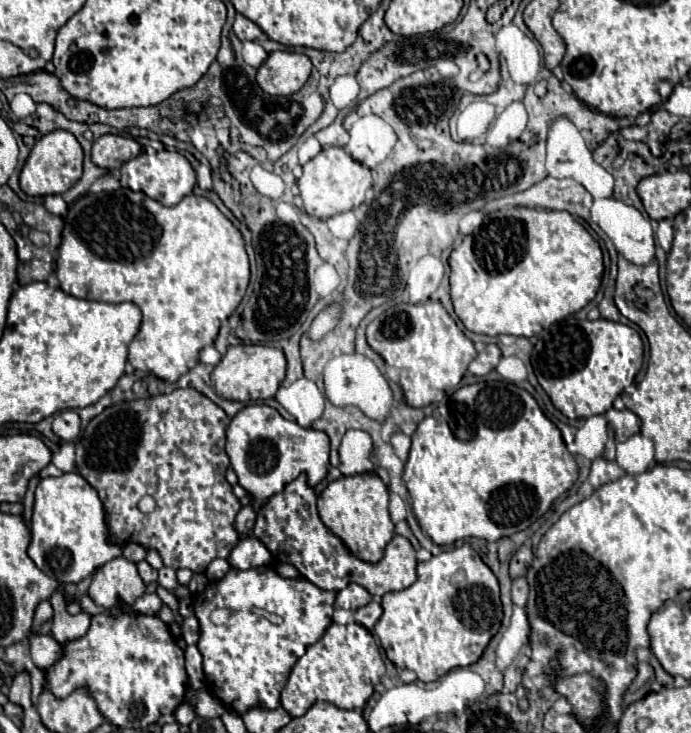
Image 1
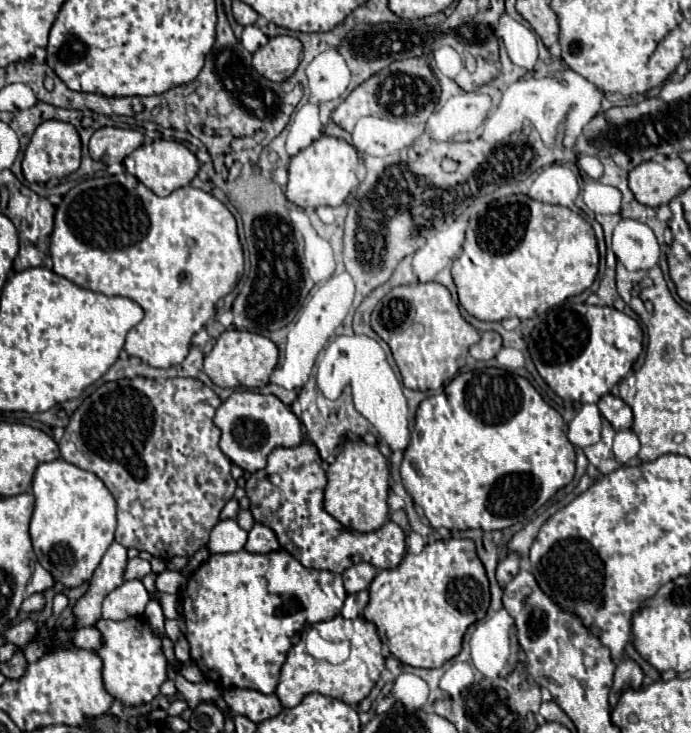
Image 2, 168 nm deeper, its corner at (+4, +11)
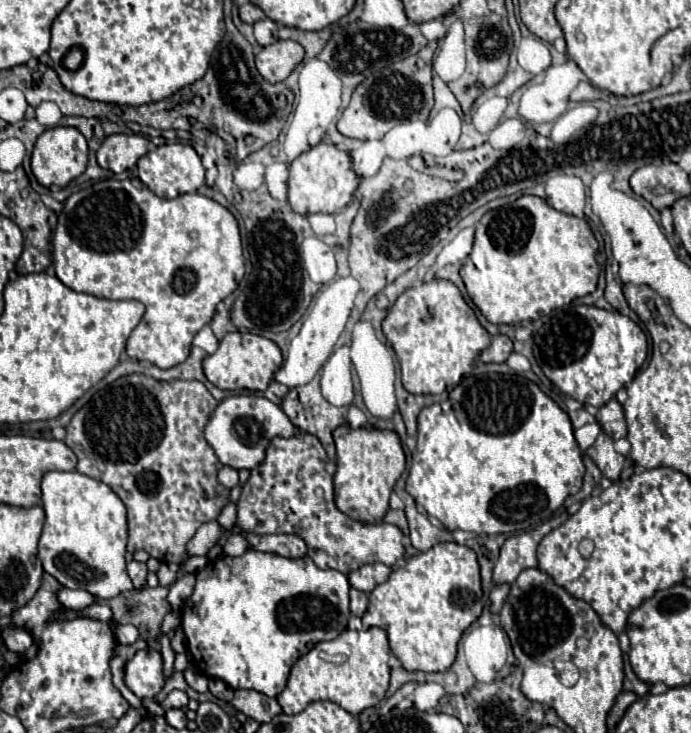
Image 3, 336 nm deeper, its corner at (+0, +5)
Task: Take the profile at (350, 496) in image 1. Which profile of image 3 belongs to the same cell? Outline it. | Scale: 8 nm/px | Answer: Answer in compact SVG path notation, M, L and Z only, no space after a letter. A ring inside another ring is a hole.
M350 425L336 427L332 431L334 443L336 443L336 465L338 471L334 475L334 499L336 507L350 517L362 521L362 523L376 523L384 517L388 511L388 499L392 493L394 483L404 473L404 451L400 445L400 437L394 431L382 431L382 429L352 429Z

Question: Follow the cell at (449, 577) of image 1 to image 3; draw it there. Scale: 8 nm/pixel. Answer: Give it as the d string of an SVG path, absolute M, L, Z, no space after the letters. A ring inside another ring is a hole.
M454 541L438 543L432 549L412 557L404 567L394 569L386 583L380 583L370 591L366 613L362 615L363 630L382 627L388 635L392 653L400 659L402 667L408 671L446 671L456 659L456 645L462 633L480 617L482 613L482 587L480 587L480 567L476 553Z

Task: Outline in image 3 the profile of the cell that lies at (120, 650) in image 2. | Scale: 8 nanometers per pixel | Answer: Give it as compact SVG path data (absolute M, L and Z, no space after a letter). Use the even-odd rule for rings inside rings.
M152 649L138 651L126 663L126 685L140 697L156 697L164 687L164 673L162 673L162 655Z

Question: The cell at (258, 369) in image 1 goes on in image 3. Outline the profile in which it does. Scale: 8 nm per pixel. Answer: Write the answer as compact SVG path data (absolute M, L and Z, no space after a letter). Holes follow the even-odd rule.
M236 331L236 333L226 333L216 353L204 359L204 375L210 383L214 383L220 389L264 391L268 383L274 379L274 373L280 367L280 363L282 363L282 353L274 341L254 333Z

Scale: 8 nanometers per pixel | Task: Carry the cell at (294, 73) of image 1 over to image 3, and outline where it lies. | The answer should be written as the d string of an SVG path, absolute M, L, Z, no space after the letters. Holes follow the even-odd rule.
M276 41L262 47L256 55L256 67L268 83L284 81L304 59L304 49L296 41Z

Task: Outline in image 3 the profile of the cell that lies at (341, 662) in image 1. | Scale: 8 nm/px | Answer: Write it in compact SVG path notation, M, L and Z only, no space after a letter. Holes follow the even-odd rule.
M370 627L366 631L346 629L342 635L338 635L338 639L318 643L310 653L306 653L294 663L288 677L288 685L278 695L278 703L286 715L294 715L314 701L328 699L338 703L348 713L358 715L366 707L374 707L384 699L390 677L388 657L390 657L390 645L384 629L380 627ZM320 651L338 657L340 661L322 661L318 657Z

